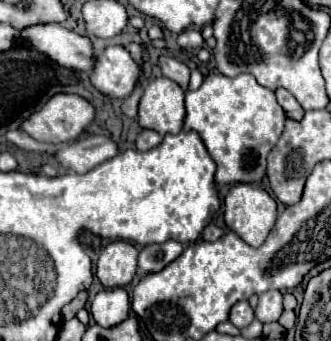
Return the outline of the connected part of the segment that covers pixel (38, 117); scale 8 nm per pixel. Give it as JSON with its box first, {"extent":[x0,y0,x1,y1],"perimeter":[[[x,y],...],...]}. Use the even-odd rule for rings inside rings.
{"extent":[21,94,95,144],"perimeter":[[[53,94],[41,110],[21,122],[21,132],[47,144],[75,140],[93,122],[95,108],[89,100],[77,94]]]}

